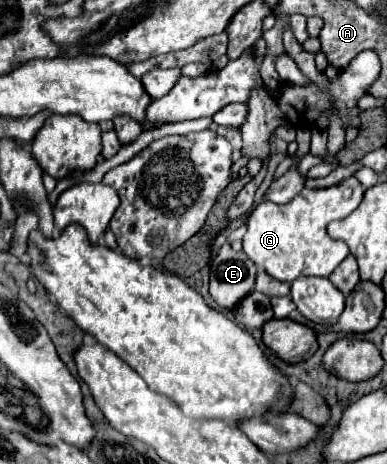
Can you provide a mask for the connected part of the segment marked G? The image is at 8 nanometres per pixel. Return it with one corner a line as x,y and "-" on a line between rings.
347,178
329,188
303,188
287,204
261,202
247,218
243,252
269,276
281,282
293,282
299,276
329,276
349,254
341,240
327,236
327,224
349,216
363,200
363,186
357,178

